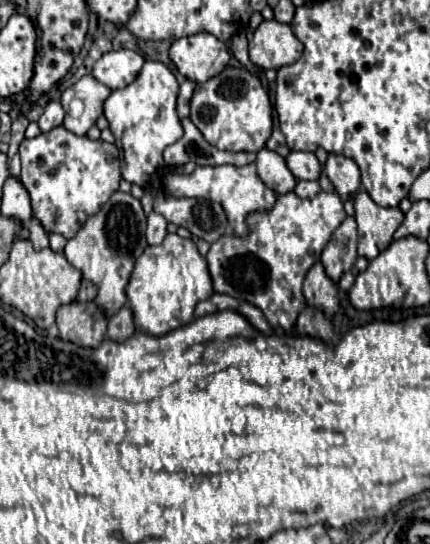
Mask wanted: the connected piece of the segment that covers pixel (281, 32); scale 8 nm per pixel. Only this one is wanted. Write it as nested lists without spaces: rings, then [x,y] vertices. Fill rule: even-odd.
[[[262,21],[254,31],[254,39],[250,43],[250,61],[258,67],[280,69],[296,63],[302,55],[302,45],[296,39],[294,31],[286,23],[278,21]]]

